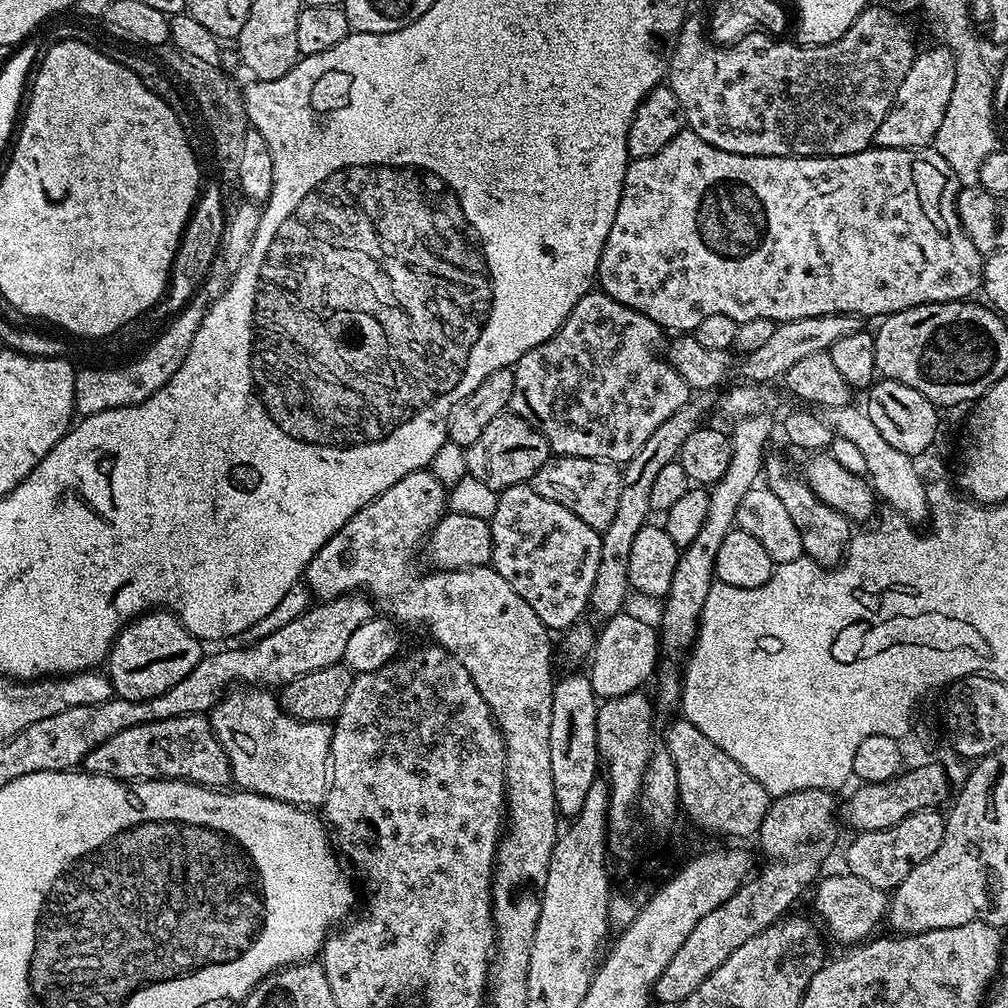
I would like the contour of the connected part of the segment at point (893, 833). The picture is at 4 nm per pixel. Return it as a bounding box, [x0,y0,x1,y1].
[844,810,945,889]

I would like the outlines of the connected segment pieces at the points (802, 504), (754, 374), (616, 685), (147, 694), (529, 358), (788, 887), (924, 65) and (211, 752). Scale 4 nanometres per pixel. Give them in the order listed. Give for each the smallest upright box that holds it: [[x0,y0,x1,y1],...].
[[762,455,854,568],[740,316,862,386],[590,611,658,701],[106,610,202,700],[510,290,690,466],[654,788,838,1006],[875,46,955,148],[83,714,233,789]]

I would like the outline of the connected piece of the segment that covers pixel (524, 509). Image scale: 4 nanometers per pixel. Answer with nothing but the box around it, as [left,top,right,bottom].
[490,484,601,630]

